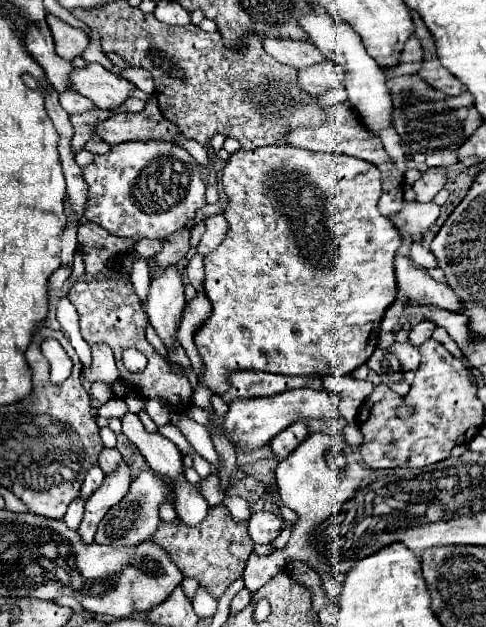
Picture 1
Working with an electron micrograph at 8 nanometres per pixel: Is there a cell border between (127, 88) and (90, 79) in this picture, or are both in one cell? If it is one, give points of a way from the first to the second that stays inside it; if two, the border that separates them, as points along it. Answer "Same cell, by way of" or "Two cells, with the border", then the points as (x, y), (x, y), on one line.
Same cell, by way of (105, 80)

